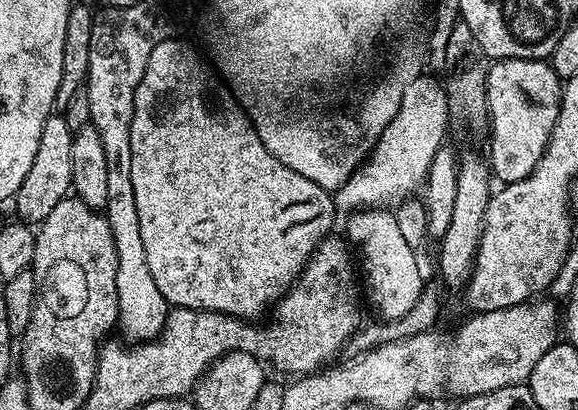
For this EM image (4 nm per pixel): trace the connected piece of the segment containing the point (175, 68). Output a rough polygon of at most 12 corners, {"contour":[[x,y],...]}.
{"contour":[[182,40],[133,103],[168,306],[259,319],[334,230]]}

